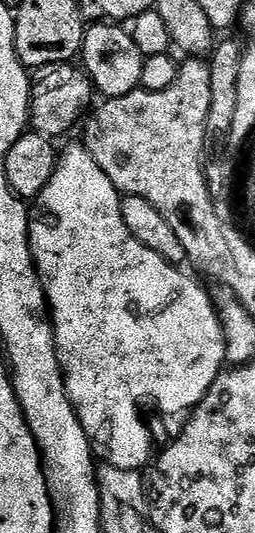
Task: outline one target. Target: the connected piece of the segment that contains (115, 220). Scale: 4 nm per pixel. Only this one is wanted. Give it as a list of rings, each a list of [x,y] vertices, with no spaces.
[[[84,145],[70,147],[63,150],[58,157],[58,164],[52,173],[52,181],[33,200],[30,211],[30,251],[34,254],[34,264],[38,267],[38,276],[42,279],[42,287],[46,290],[46,302],[50,304],[50,317],[54,321],[54,340],[58,350],[58,360],[62,366],[62,376],[66,379],[68,397],[80,417],[80,425],[84,425],[84,433],[88,433],[90,444],[94,446],[95,456],[105,466],[116,469],[128,469],[141,472],[142,466],[150,459],[150,431],[138,412],[138,407],[151,403],[159,407],[166,415],[174,415],[177,411],[193,412],[198,402],[206,396],[208,389],[216,381],[216,377],[224,370],[226,357],[226,338],[222,332],[222,323],[218,320],[218,308],[215,300],[210,300],[210,295],[197,283],[199,280],[193,274],[185,275],[181,266],[164,261],[160,253],[152,253],[128,233],[128,225],[124,225],[122,216],[122,195],[108,181],[108,173],[96,165],[92,153]]]

